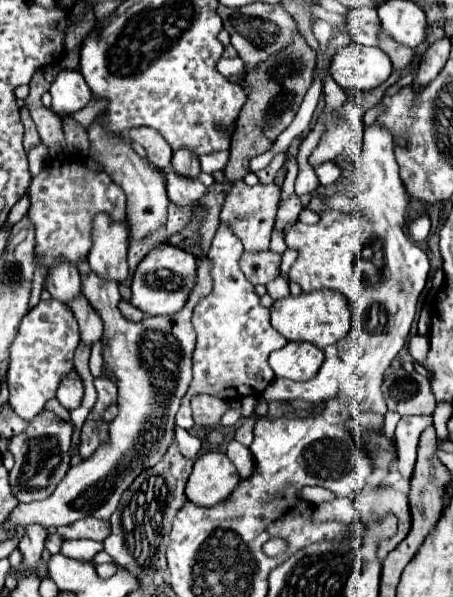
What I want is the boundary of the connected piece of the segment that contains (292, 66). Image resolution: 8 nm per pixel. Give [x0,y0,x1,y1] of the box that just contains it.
[224,34,316,180]

